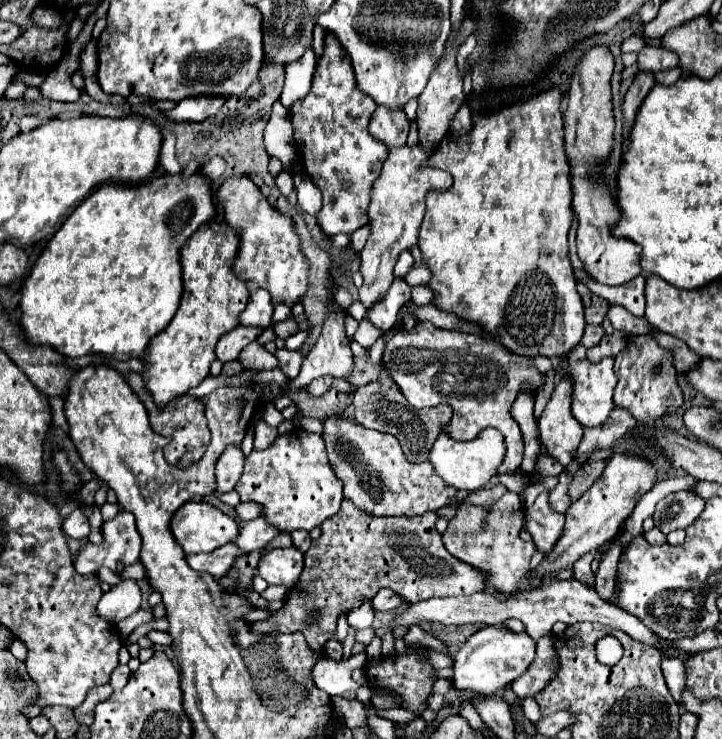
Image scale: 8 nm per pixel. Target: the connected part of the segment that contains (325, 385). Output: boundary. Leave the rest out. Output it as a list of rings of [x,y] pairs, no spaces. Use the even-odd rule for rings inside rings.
[[[327,375],[327,377],[319,377],[319,379],[315,379],[315,381],[311,381],[309,385],[307,385],[307,391],[313,395],[313,397],[321,397],[329,387],[331,387],[331,383],[333,383],[333,379]]]

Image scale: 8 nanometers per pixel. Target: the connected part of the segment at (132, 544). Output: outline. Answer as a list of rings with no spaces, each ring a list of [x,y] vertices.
[[[119,511],[119,515],[111,521],[105,521],[103,527],[103,543],[93,545],[85,541],[83,549],[75,557],[75,569],[83,575],[97,573],[101,567],[111,569],[119,575],[117,563],[123,567],[133,565],[141,553],[141,537],[135,527],[135,517],[127,511]]]

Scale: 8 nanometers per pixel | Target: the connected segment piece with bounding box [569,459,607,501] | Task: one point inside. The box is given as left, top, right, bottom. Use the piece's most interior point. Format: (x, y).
(590, 472)

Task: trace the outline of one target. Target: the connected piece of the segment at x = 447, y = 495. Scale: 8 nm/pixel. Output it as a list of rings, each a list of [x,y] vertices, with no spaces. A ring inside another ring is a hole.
[[[343,417],[327,419],[325,423],[325,445],[329,463],[335,475],[343,481],[343,493],[367,515],[423,515],[437,511],[455,501],[455,487],[447,487],[433,471],[431,463],[409,463],[393,435],[365,429],[363,425],[349,423]]]

